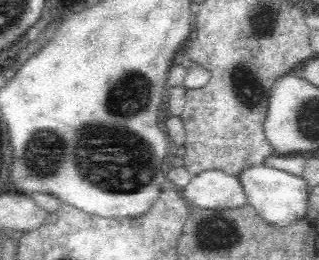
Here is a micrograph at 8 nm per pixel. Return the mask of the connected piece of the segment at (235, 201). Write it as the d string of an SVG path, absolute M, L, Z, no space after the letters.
M205 170L193 175L192 180L180 191L185 202L192 209L233 209L247 204L246 193L237 176L222 170Z

